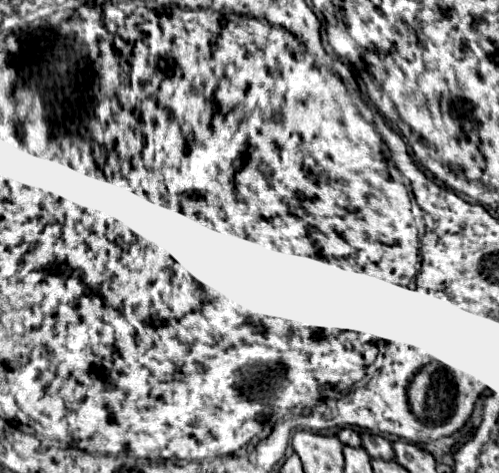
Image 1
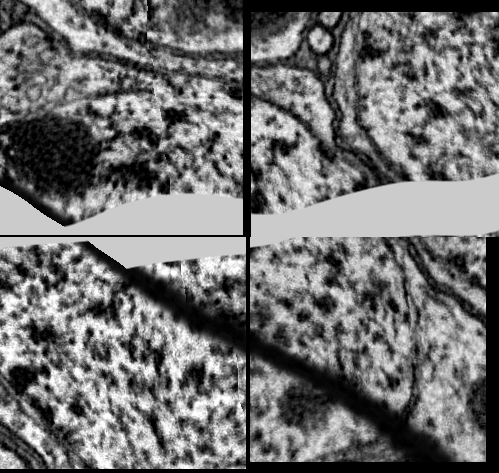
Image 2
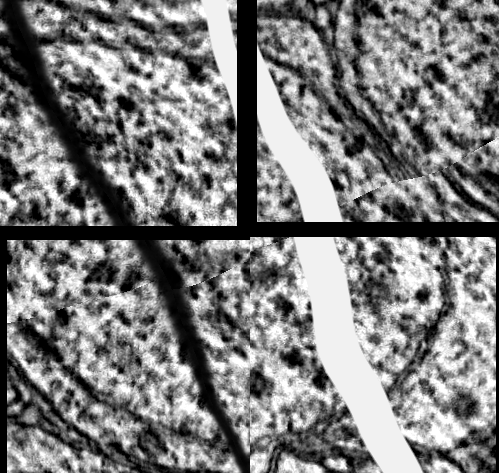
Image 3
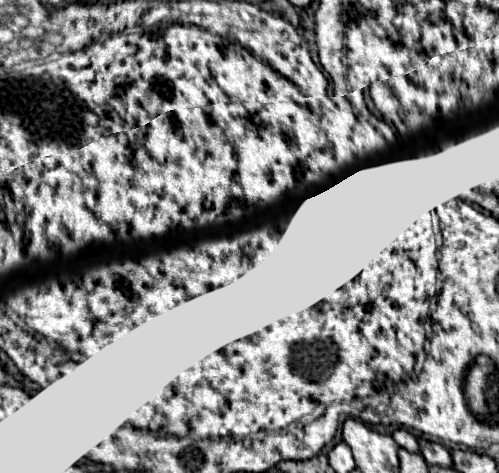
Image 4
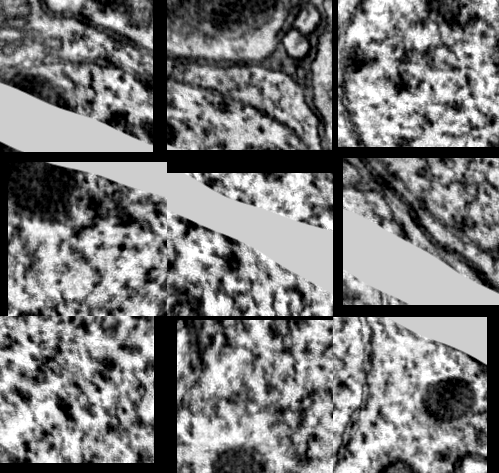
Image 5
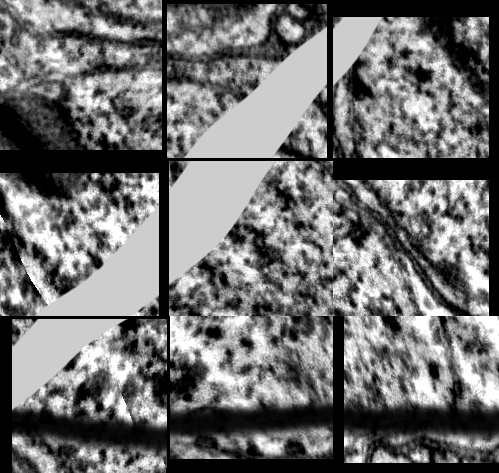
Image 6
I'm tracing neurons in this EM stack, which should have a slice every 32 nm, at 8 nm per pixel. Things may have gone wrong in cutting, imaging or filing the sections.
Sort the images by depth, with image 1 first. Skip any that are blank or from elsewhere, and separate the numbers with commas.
1, 4, 5, 2, 3, 6

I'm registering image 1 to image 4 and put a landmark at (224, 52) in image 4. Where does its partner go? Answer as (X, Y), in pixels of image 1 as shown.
(224, 25)

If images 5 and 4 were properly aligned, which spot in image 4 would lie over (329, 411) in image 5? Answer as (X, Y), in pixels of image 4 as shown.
(390, 303)

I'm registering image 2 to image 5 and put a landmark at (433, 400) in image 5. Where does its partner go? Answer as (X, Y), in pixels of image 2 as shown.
(480, 403)

